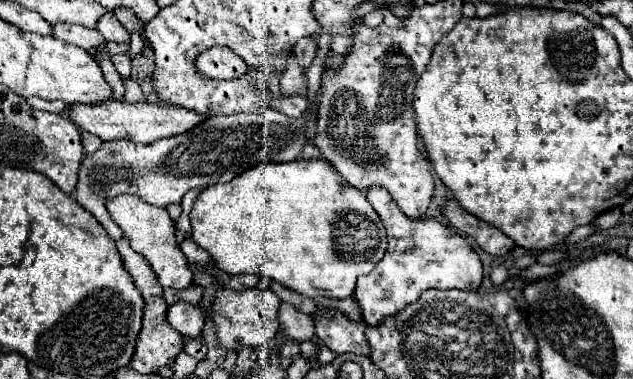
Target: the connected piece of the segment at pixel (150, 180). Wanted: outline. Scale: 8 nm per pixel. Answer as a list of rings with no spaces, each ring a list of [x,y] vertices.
[[[312,64],[306,70],[308,76],[308,108],[298,118],[290,118],[272,108],[260,108],[260,112],[240,112],[232,116],[212,116],[190,128],[184,134],[156,140],[152,144],[134,144],[130,140],[104,142],[98,152],[84,156],[78,176],[74,198],[86,208],[108,232],[112,242],[118,242],[120,230],[110,220],[104,202],[118,194],[138,194],[152,206],[168,206],[180,202],[188,190],[208,188],[212,184],[226,184],[262,162],[292,162],[302,156],[302,148],[308,142],[306,124],[312,120],[312,106],[316,92],[320,90],[324,64]]]

